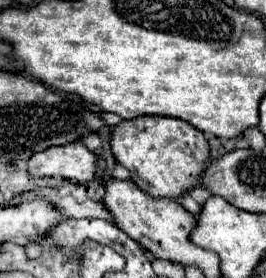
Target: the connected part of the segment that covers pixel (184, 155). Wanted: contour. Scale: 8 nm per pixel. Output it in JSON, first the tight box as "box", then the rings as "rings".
{"box":[110,116,210,196],"rings":[[[140,116],[120,122],[110,140],[116,160],[130,170],[130,178],[152,196],[180,196],[190,190],[210,160],[210,146],[192,124],[170,116]]]}

